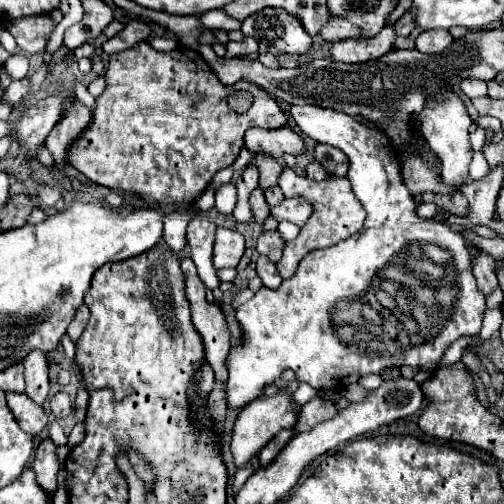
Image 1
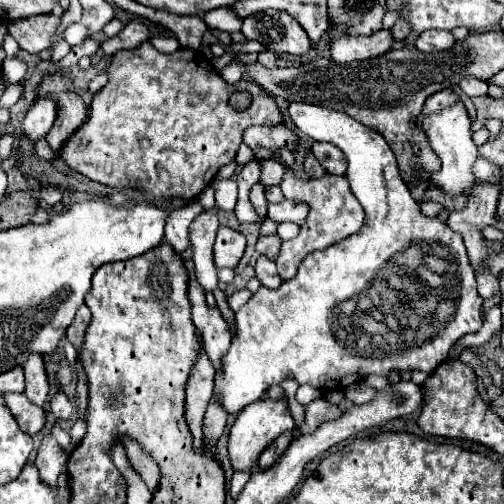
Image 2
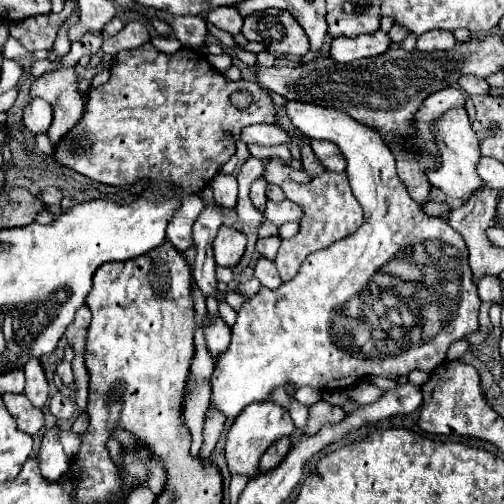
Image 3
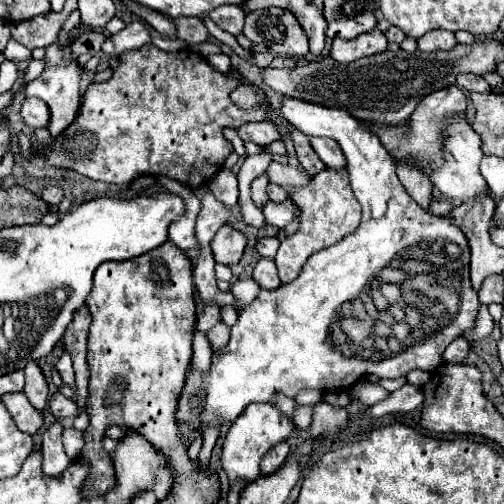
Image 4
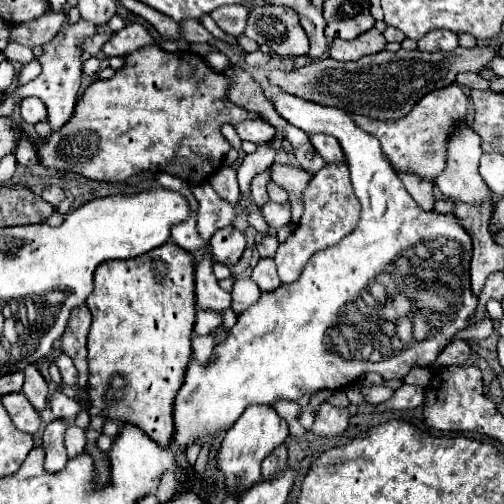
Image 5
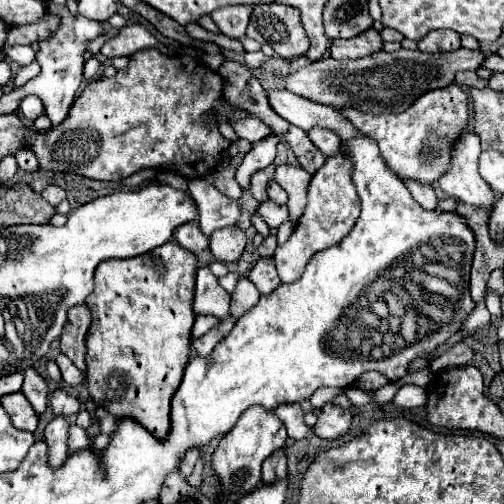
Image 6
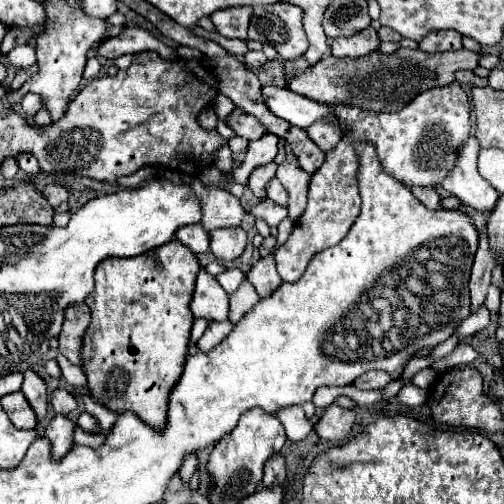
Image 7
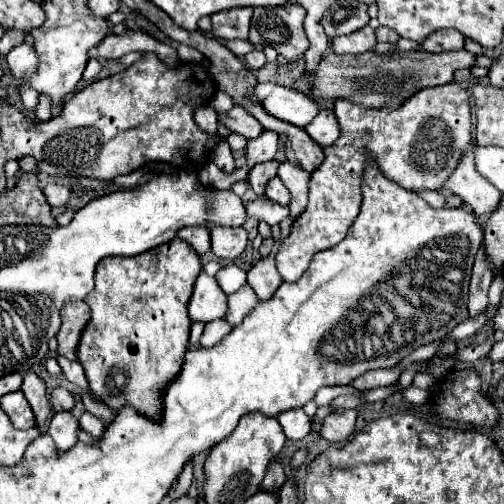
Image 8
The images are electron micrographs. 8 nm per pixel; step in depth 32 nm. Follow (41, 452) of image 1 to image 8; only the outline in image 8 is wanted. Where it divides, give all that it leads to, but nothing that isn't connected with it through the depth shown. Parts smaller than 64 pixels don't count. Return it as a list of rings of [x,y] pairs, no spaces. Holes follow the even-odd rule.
[[[58,412],[50,420],[48,434],[54,438],[56,446],[60,450],[68,450],[78,442],[78,432],[80,432],[80,422],[72,412]]]

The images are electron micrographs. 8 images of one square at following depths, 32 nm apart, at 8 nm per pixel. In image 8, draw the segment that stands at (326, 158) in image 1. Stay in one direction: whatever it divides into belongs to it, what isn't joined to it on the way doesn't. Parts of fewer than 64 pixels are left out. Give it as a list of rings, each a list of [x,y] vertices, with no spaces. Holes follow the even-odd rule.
[[[310,92],[306,94],[308,98],[312,98],[312,102],[316,102],[322,110],[316,114],[316,120],[312,120],[310,124],[306,124],[306,132],[310,134],[312,140],[316,140],[322,148],[324,146],[330,146],[336,142],[336,138],[340,136],[340,128],[338,128],[338,120],[332,112],[332,106],[324,100],[316,100]]]

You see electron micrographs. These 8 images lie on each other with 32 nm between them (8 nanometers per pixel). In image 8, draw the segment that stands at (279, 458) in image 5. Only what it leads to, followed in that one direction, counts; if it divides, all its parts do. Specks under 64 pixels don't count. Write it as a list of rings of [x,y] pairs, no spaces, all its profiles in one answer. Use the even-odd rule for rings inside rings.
[[[274,460],[274,462],[268,466],[268,472],[266,472],[264,480],[262,480],[262,490],[264,490],[264,492],[274,492],[274,490],[278,490],[284,482],[286,482],[286,474],[284,474],[282,466]]]

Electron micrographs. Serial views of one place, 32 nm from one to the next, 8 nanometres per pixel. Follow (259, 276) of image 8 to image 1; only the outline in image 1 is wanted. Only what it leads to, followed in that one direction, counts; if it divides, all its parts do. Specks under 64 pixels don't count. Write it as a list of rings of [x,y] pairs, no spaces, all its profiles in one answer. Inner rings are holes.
[[[258,256],[258,262],[256,262],[256,274],[260,276],[262,284],[268,286],[268,288],[278,288],[282,278],[276,270],[276,264],[270,262],[266,256]]]

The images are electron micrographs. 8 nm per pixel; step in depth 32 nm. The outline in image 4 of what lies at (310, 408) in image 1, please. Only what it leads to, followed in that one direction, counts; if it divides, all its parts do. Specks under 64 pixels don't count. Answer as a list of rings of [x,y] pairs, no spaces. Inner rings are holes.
[[[318,402],[314,406],[314,416],[312,416],[312,426],[310,434],[312,436],[322,436],[322,434],[336,434],[340,432],[348,422],[348,412],[346,408],[336,408],[330,406],[328,402]]]

